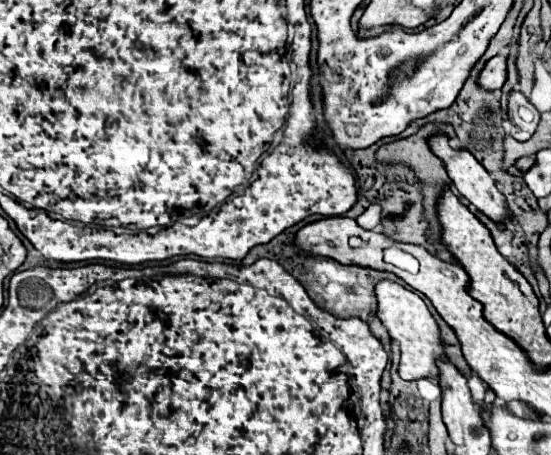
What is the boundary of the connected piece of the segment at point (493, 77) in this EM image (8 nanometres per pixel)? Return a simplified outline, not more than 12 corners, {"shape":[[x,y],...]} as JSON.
{"shape":[[506,54],[490,58],[478,74],[482,90],[506,80]]}

